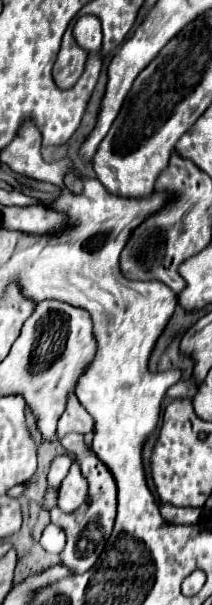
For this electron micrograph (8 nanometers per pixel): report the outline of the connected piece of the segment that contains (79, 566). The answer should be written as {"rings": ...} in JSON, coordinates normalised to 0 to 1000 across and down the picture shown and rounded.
{"rings":[[[321,716],[283,732],[302,745],[340,745],[368,755],[377,779],[425,802],[425,835],[406,831],[406,838],[377,838],[349,848],[302,848],[283,841],[236,845],[245,864],[274,868],[311,881],[311,904],[283,914],[283,931],[321,937],[330,947],[377,950],[377,947],[406,947],[453,931],[462,917],[481,914],[481,904],[500,901],[500,891],[519,888],[519,878],[547,858],[547,805],[538,805],[538,788],[519,785],[519,779],[500,779],[500,772],[481,772],[481,765],[443,759],[443,749],[406,742],[396,719]]]}

